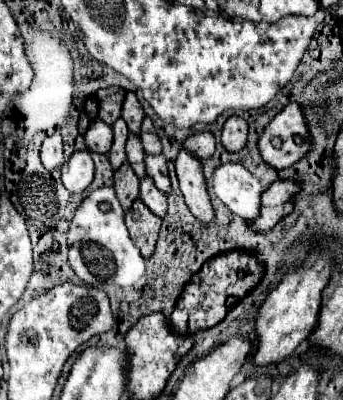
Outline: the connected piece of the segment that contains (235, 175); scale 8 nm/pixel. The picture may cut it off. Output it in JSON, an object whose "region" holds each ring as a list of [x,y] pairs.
{"region":[[[228,163],[214,171],[214,193],[234,213],[246,221],[260,215],[260,197],[264,185],[242,165]]]}

